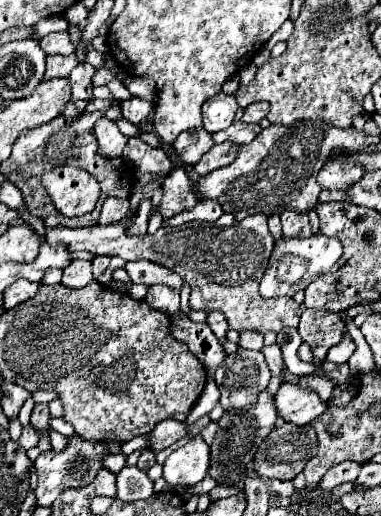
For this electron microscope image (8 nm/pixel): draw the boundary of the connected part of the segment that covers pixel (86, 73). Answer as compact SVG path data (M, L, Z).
M85 63L85 65L77 65L71 75L69 75L69 83L71 83L71 101L91 101L93 99L93 85L91 85L91 77L93 77L95 69Z

